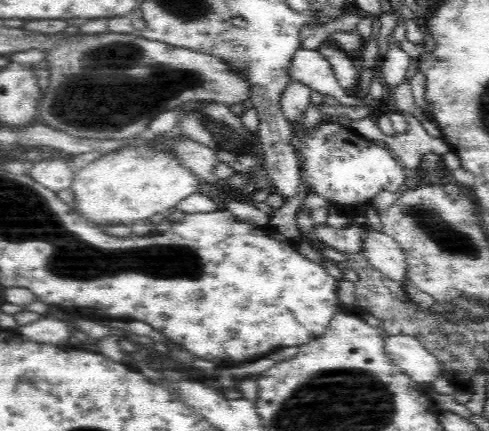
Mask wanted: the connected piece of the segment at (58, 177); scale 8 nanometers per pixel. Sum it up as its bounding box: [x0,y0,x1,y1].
[29,159,73,192]

